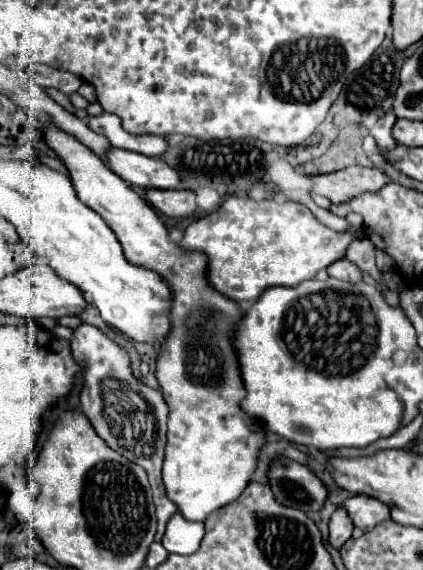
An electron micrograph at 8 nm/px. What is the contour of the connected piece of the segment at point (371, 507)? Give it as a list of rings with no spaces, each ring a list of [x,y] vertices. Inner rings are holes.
[[[355,495],[355,497],[345,499],[341,503],[341,507],[345,507],[345,511],[351,517],[353,525],[359,527],[361,531],[373,529],[381,521],[389,519],[389,507],[387,505],[381,505],[381,501],[377,501],[373,497]]]

